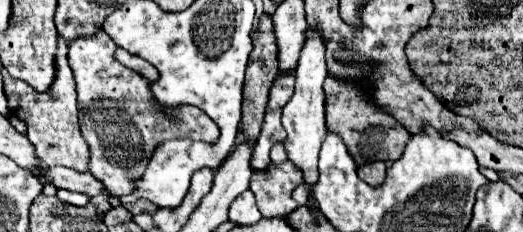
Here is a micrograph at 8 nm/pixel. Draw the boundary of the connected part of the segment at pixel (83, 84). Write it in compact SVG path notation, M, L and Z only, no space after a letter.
M100 32L92 38L74 40L68 50L68 62L76 78L82 136L90 146L90 172L110 192L126 196L136 190L136 182L142 178L158 144L174 138L212 144L218 140L220 128L210 116L190 104L162 110L158 100L154 100L150 82L114 58L116 48L114 40L106 32Z

